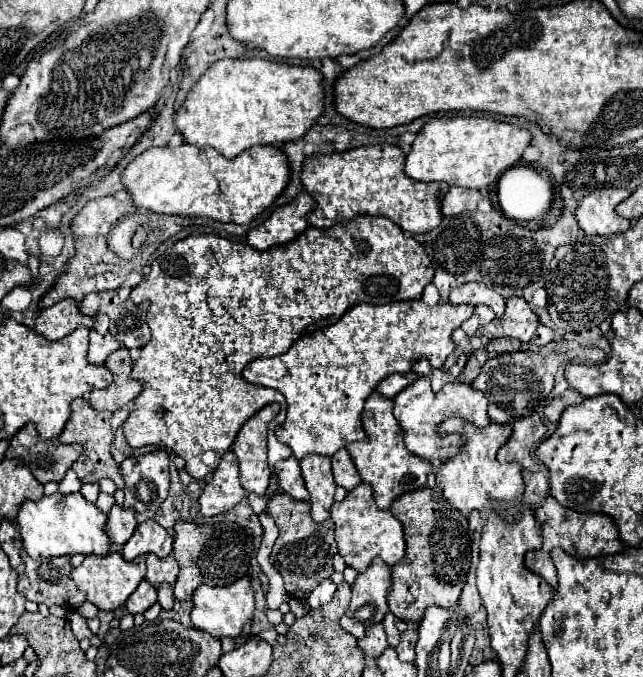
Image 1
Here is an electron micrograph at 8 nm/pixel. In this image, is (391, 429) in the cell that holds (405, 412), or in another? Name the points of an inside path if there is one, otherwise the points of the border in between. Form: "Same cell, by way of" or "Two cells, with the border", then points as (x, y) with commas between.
Two cells, with the border (393, 399), (393, 412), (400, 425), (404, 428), (406, 447), (414, 455), (419, 455), (432, 462)

